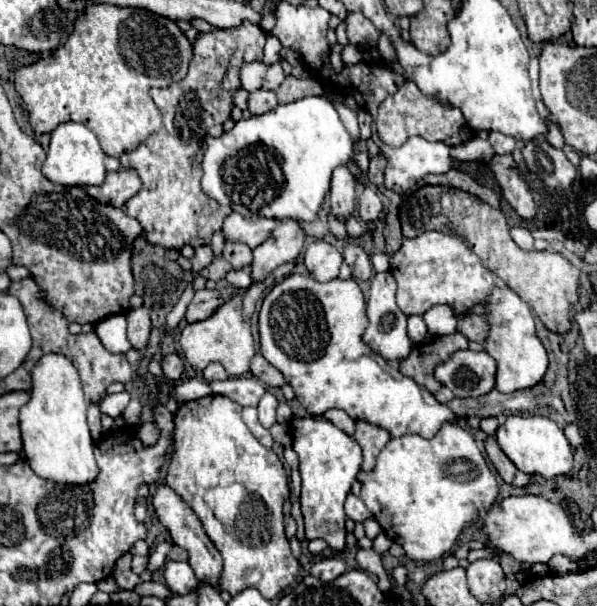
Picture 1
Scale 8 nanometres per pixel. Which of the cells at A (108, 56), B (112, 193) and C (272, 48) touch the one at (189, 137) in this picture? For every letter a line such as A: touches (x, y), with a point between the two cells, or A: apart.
A: touches (157, 106)
B: touches (139, 177)
C: touches (264, 47)

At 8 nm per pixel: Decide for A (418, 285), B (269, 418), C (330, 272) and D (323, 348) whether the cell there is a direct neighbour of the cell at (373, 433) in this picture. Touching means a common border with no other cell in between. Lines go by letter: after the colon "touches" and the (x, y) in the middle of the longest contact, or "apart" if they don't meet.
A: apart
B: apart
C: apart
D: touches (375, 425)

